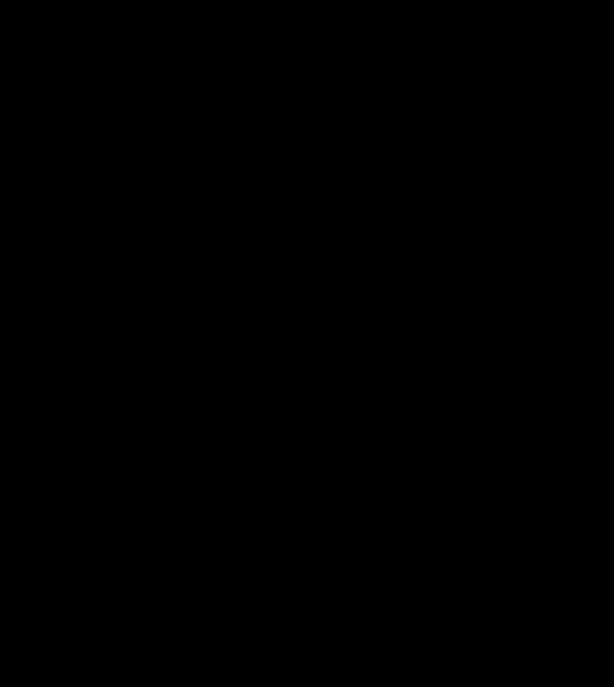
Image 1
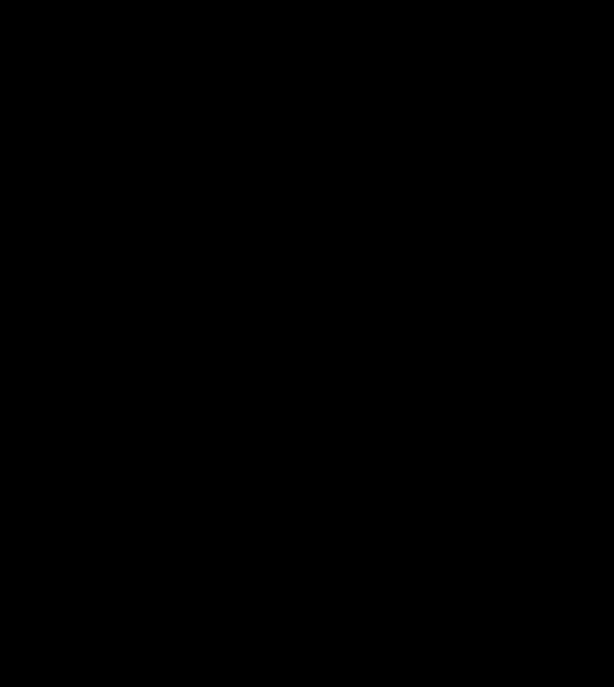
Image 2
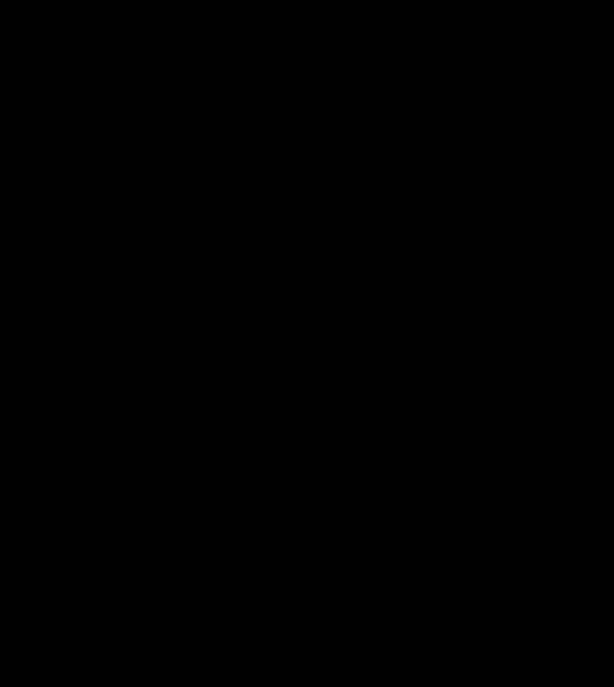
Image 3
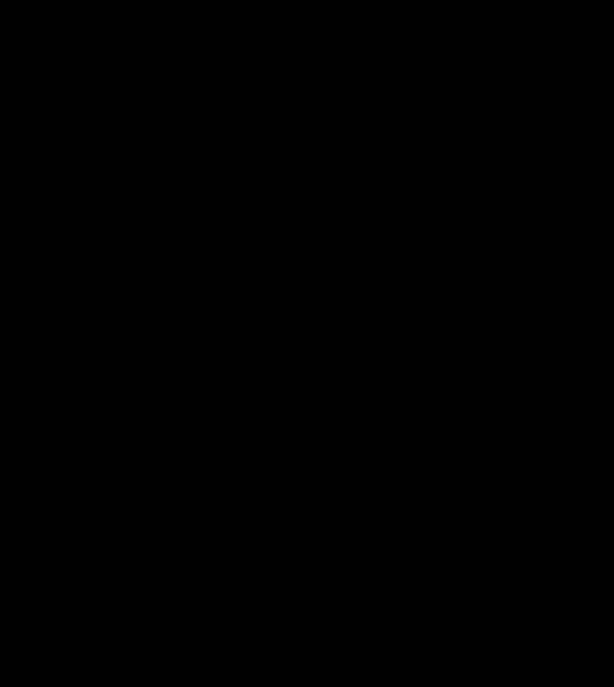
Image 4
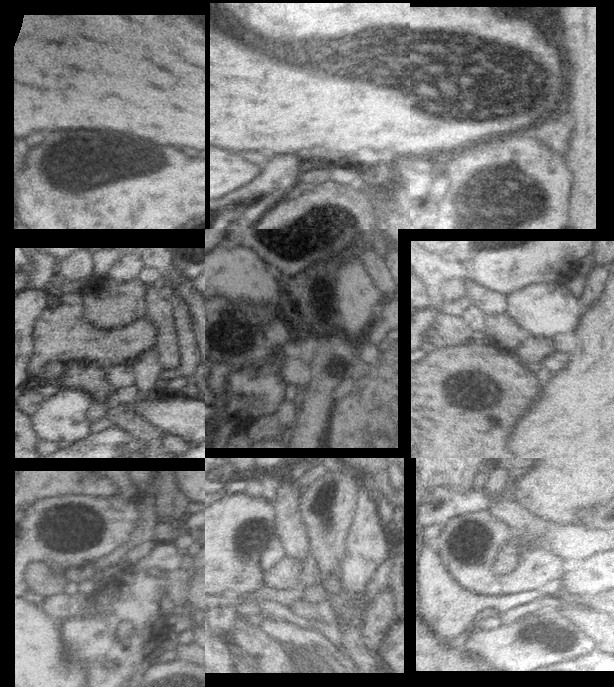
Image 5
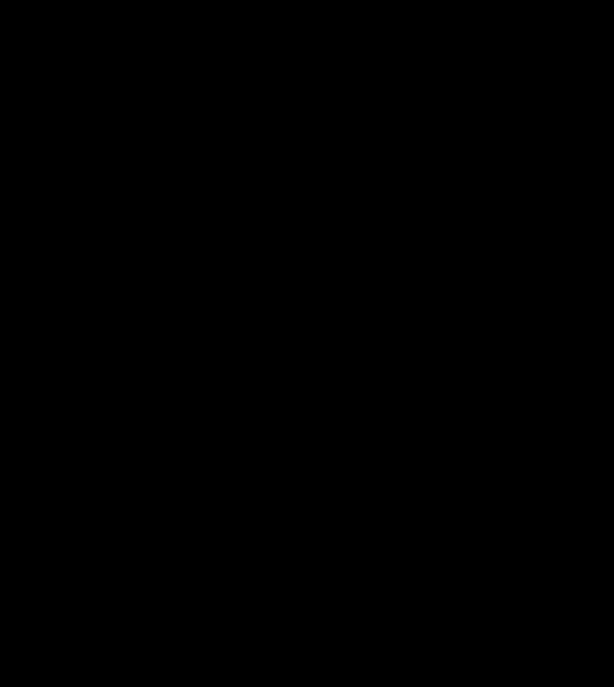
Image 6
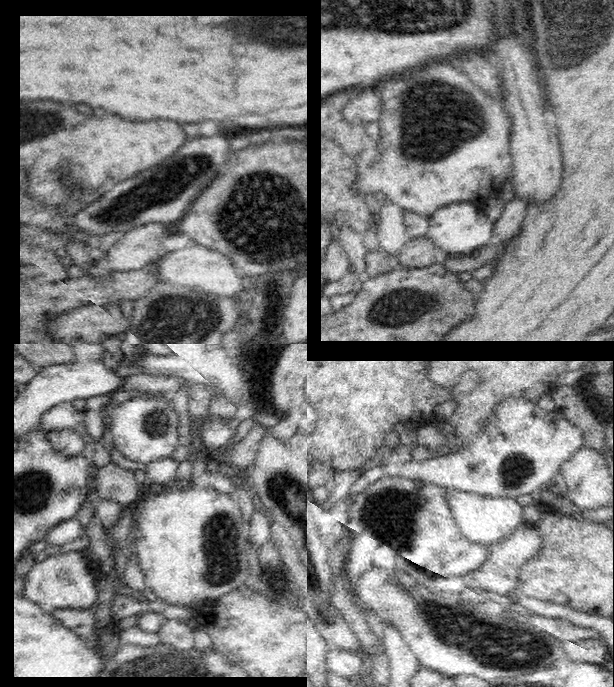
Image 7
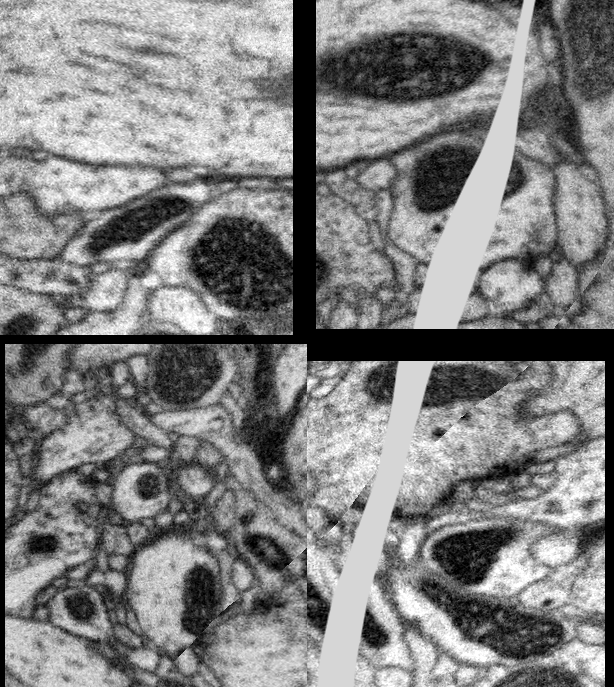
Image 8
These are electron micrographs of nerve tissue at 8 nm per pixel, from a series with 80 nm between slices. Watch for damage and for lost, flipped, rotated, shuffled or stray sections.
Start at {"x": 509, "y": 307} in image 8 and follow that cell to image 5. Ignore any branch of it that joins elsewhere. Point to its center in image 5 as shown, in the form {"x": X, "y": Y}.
{"x": 542, "y": 309}

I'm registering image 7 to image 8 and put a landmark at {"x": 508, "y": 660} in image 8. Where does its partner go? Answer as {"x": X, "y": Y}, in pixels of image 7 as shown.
{"x": 485, "y": 668}

